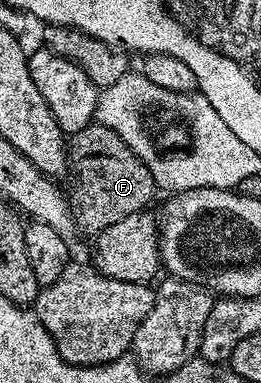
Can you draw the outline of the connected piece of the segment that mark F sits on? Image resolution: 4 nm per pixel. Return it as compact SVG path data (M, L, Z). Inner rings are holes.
M92 124L81 128L81 132L70 135L69 162L76 170L75 183L69 189L69 201L75 225L81 231L88 230L91 236L100 230L125 220L125 216L146 211L151 197L157 194L157 187L149 168L109 128Z

